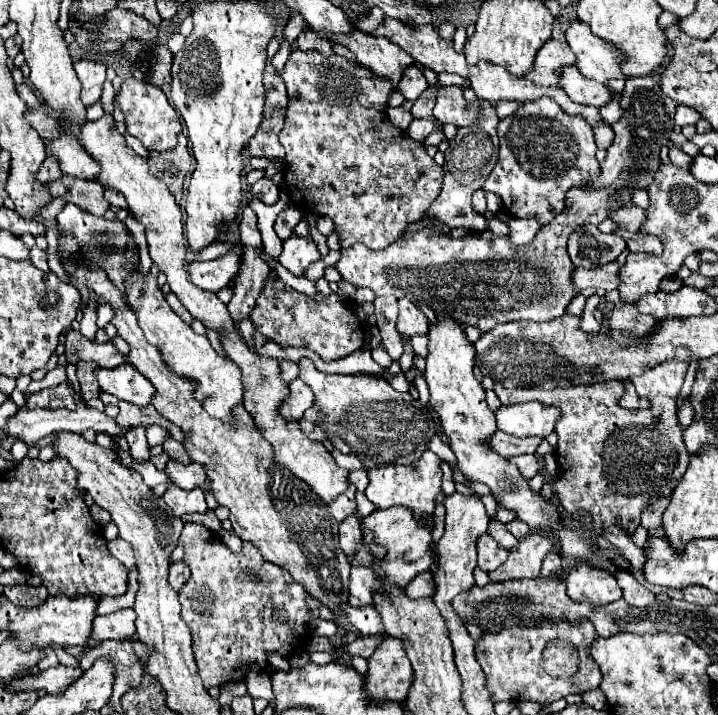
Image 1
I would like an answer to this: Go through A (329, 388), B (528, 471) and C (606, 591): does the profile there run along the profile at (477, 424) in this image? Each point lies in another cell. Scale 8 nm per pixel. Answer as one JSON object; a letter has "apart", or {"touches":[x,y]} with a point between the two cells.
{"A":{"touches":[437,415]},"B":{"touches":[516,469]},"C":{"touches":[597,566]}}

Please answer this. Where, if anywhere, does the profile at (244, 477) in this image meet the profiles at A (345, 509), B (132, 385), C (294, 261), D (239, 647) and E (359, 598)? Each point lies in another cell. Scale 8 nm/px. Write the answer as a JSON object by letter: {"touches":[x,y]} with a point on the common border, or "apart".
{"A":{"touches":[333,515]},"B":{"touches":[144,377]},"C":"apart","D":{"touches":[290,575]},"E":{"touches":[347,583]}}

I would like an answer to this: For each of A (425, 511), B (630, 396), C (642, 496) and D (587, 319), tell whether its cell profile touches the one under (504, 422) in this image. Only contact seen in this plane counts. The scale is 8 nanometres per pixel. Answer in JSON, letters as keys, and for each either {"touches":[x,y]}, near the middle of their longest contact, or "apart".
{"A":"apart","B":"apart","C":{"touches":[540,403]},"D":"apart"}

